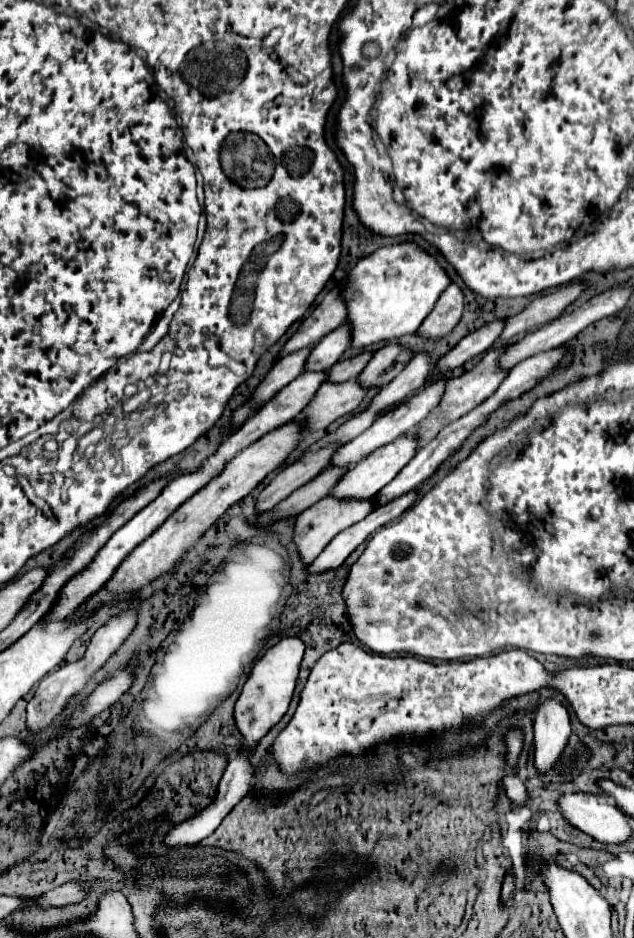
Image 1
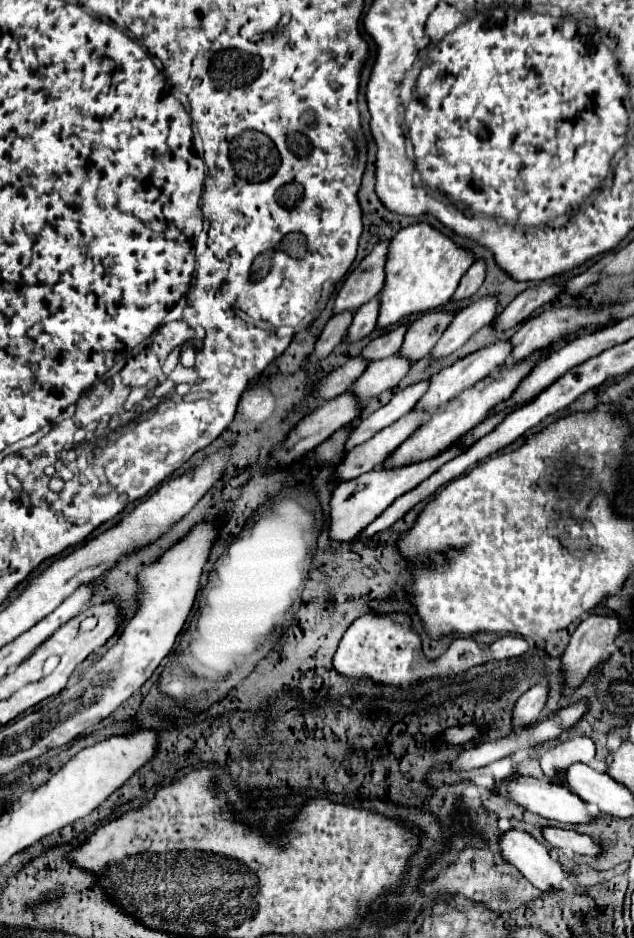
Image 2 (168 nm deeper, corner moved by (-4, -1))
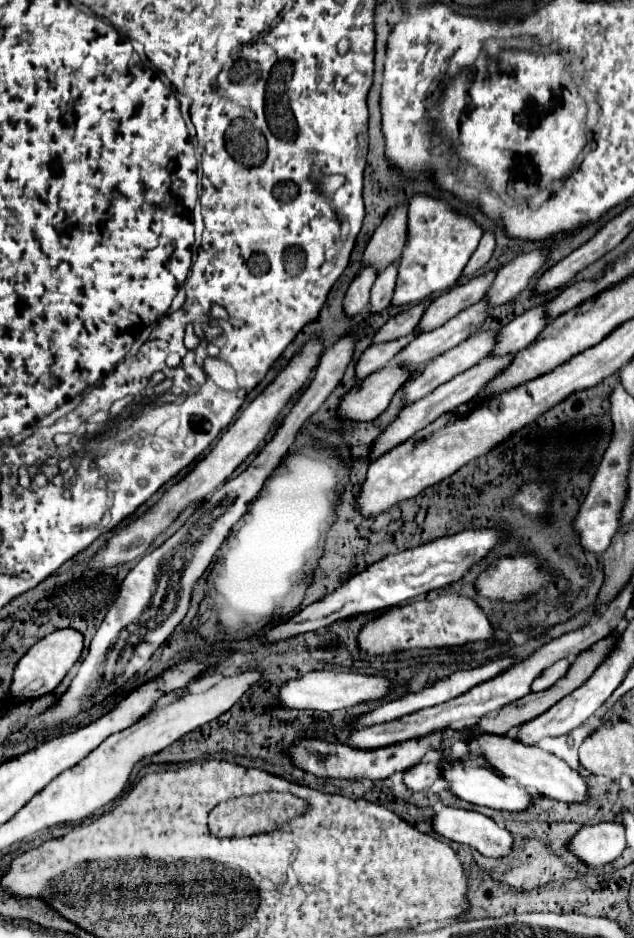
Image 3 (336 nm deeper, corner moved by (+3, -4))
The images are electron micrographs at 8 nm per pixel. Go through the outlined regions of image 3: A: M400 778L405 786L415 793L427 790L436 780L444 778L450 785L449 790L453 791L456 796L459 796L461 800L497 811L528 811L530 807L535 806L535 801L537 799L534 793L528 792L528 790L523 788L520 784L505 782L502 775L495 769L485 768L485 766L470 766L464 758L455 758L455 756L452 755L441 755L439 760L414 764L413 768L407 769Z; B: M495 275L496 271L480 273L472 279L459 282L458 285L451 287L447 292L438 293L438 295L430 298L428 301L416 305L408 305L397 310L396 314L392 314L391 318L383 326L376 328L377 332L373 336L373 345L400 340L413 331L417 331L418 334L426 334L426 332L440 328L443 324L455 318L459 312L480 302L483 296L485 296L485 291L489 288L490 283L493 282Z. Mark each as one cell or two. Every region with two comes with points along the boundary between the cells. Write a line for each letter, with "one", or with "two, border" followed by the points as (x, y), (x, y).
A: two, border (463, 760), (447, 764), (443, 768), (444, 777)
B: two, border (429, 300), (421, 315), (414, 330)

